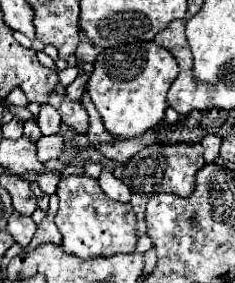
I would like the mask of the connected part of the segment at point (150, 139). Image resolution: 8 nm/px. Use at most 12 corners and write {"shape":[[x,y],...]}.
{"shape":[[154,130],[132,140],[114,140],[98,150],[110,160],[128,162],[156,142]]}

